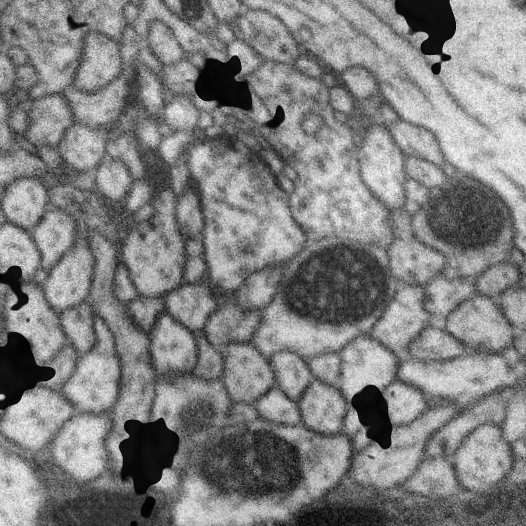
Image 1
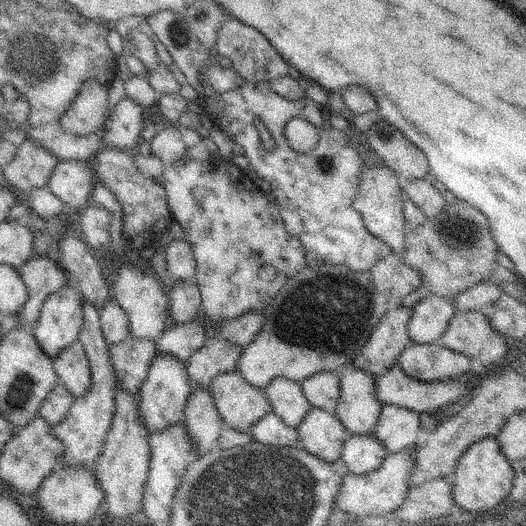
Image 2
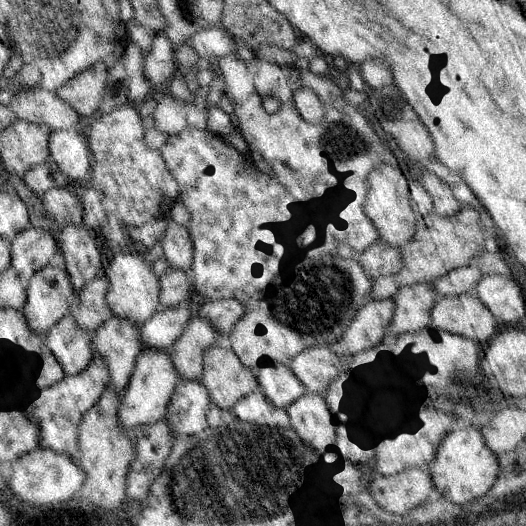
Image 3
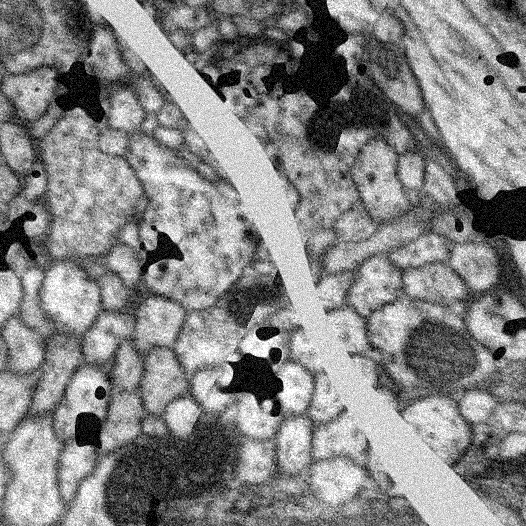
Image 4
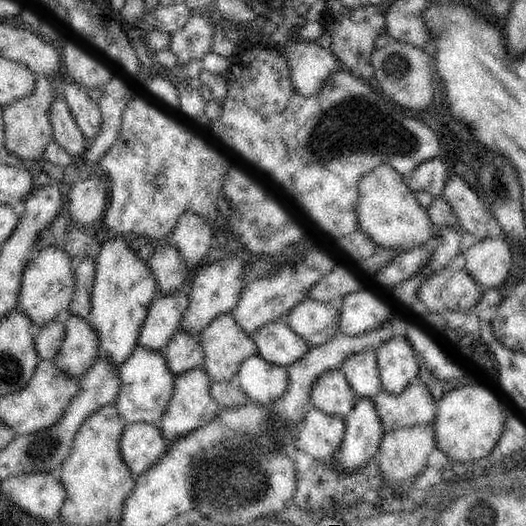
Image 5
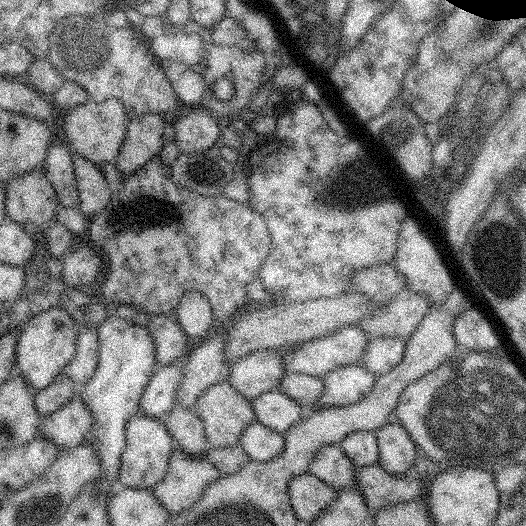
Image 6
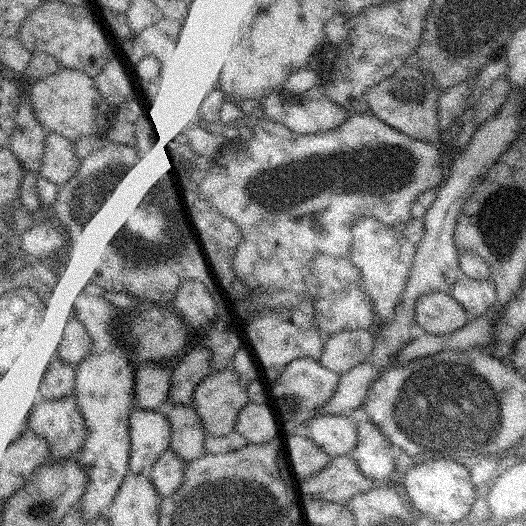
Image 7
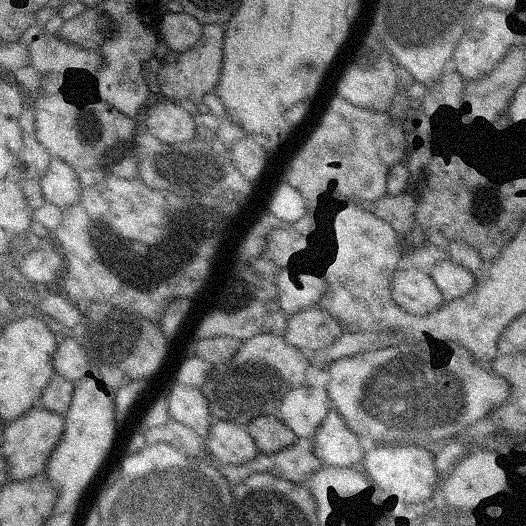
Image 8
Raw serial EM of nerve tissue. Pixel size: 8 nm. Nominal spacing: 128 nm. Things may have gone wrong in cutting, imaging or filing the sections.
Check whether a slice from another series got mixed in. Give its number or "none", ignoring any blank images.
none

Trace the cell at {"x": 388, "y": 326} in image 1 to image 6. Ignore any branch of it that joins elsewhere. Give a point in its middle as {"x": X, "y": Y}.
{"x": 346, "y": 348}

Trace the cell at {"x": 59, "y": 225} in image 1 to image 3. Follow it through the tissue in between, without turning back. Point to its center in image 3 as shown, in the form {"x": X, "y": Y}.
{"x": 32, "y": 249}

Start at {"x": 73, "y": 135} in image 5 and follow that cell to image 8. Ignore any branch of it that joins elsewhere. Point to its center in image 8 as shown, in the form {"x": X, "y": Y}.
{"x": 33, "y": 160}

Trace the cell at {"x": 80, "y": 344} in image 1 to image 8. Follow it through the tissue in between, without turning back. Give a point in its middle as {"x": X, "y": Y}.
{"x": 28, "y": 442}

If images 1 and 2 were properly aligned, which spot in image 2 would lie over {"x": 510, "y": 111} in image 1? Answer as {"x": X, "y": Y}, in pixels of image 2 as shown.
{"x": 503, "y": 125}

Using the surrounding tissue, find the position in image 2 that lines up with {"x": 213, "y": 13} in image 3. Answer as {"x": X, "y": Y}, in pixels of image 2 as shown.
{"x": 202, "y": 39}

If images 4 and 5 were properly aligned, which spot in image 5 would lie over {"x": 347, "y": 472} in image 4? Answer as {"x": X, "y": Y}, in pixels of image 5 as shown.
{"x": 424, "y": 440}

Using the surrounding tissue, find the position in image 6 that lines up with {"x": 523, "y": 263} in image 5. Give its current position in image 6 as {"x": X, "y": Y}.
{"x": 523, "y": 337}

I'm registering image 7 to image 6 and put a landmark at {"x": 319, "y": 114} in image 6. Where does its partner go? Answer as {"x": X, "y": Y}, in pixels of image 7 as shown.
{"x": 277, "y": 111}

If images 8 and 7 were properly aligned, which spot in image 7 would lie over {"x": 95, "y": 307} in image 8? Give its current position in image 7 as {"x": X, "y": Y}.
{"x": 95, "y": 296}

